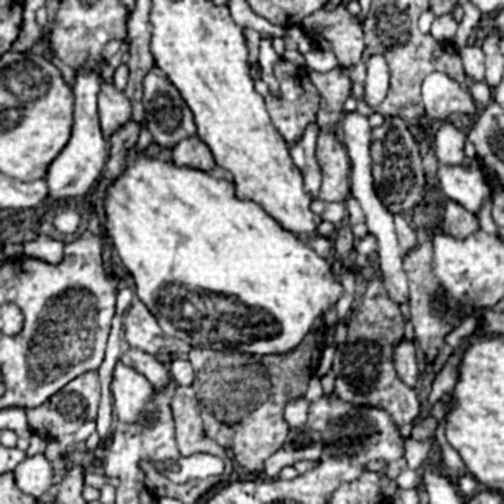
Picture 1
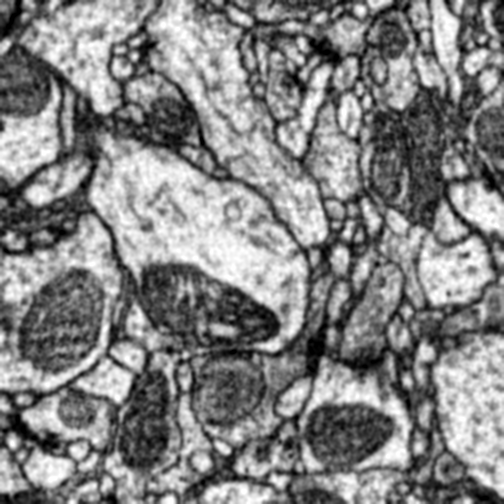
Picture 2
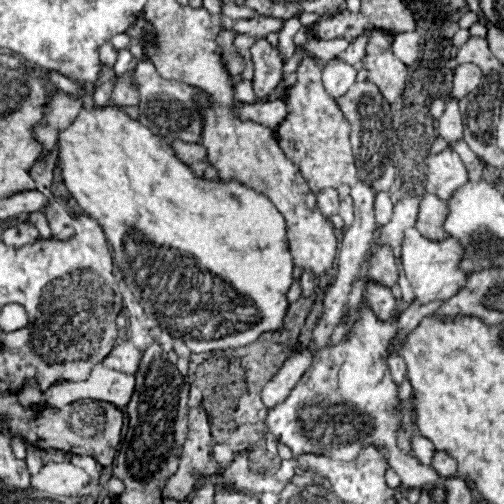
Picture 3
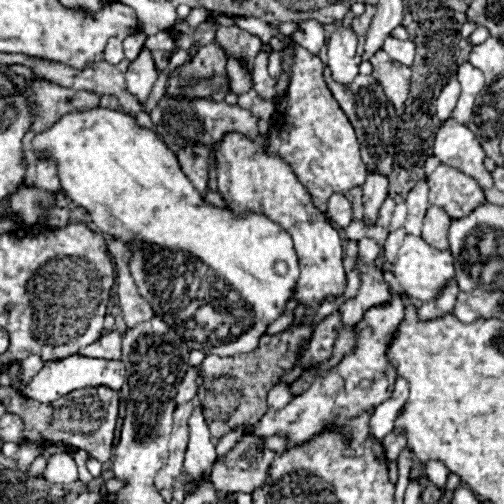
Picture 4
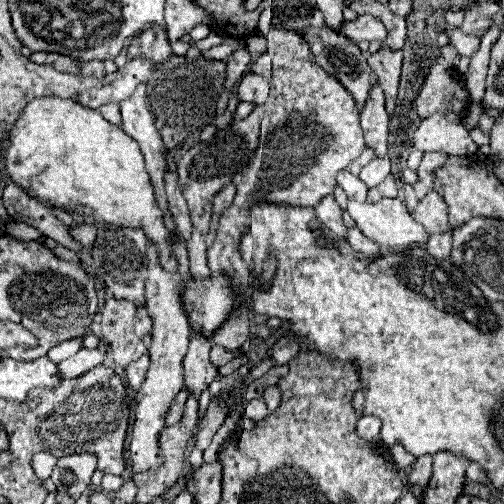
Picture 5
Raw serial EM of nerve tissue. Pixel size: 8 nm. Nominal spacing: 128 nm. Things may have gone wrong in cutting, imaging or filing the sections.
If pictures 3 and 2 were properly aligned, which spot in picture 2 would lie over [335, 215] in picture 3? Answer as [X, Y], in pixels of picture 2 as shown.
[343, 223]

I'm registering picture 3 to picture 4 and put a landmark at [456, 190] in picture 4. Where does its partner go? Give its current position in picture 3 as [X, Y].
[448, 182]

